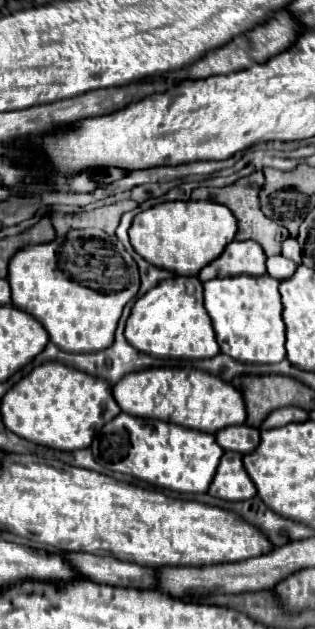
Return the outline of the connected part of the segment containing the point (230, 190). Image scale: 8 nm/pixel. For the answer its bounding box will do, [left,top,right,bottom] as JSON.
[190,171,284,257]

